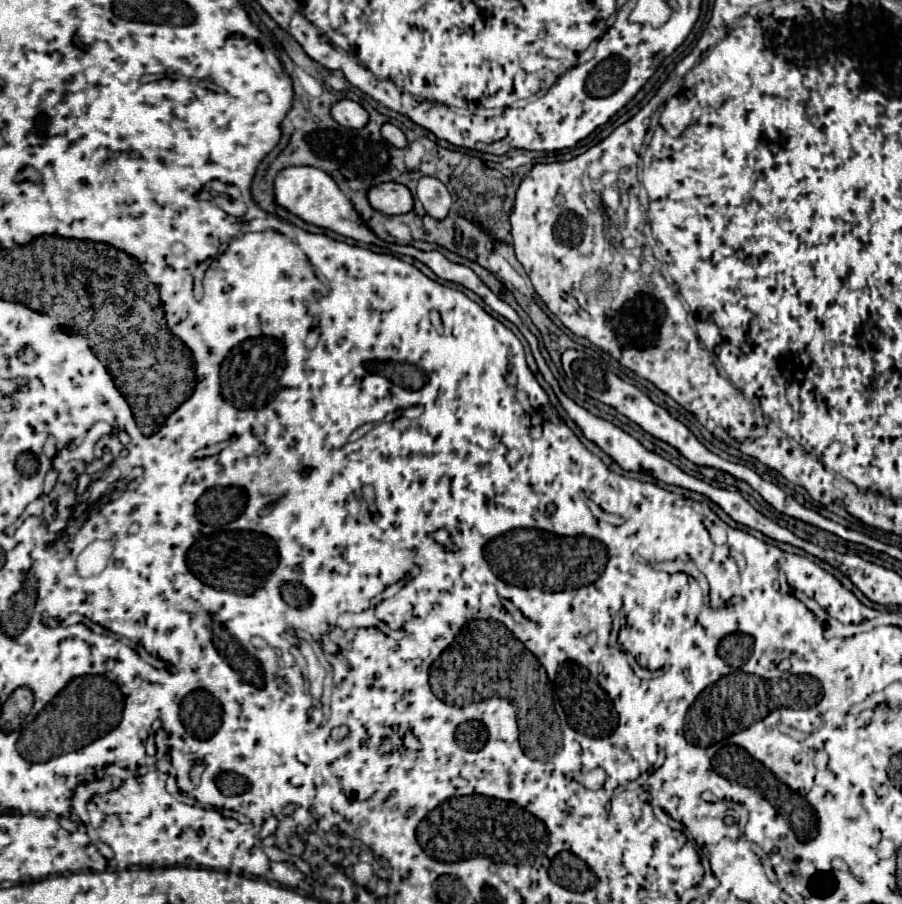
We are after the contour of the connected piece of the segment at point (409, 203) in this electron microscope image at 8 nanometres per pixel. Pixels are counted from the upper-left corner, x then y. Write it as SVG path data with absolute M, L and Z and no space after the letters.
M381 183L367 193L369 203L385 215L401 215L413 209L413 195L401 183Z

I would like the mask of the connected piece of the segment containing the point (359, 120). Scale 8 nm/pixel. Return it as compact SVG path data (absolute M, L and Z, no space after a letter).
M341 99L339 103L335 103L331 109L331 117L339 125L351 127L351 129L361 129L369 123L369 113L351 99Z

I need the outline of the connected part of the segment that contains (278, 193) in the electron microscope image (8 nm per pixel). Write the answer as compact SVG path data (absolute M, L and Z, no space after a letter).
M287 167L287 171L281 171L275 179L275 199L277 203L301 217L307 223L313 223L317 227L331 229L343 237L351 237L355 241L363 243L373 243L379 247L385 247L385 241L381 241L361 219L361 215L355 211L351 199L339 191L337 183L325 173L319 171L317 167Z

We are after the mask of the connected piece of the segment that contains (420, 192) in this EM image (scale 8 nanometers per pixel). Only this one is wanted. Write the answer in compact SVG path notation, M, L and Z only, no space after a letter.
M421 177L417 185L417 197L431 217L435 219L447 217L451 207L451 195L437 177Z

